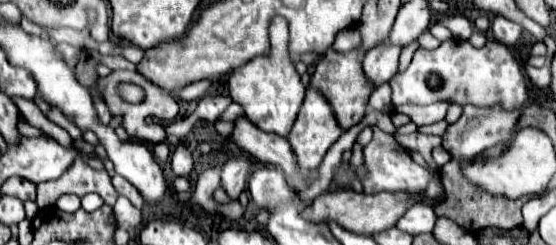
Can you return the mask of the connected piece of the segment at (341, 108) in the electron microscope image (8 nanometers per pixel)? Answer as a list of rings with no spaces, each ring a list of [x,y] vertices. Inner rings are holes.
[[[329,48],[323,54],[323,58],[317,62],[313,78],[311,78],[311,86],[317,86],[317,90],[329,100],[329,104],[335,110],[337,122],[341,124],[343,130],[349,130],[351,126],[355,126],[363,120],[365,108],[367,108],[367,98],[371,96],[371,92],[375,88],[375,86],[371,86],[371,82],[367,82],[367,76],[363,74],[359,50],[337,52],[333,48]]]

